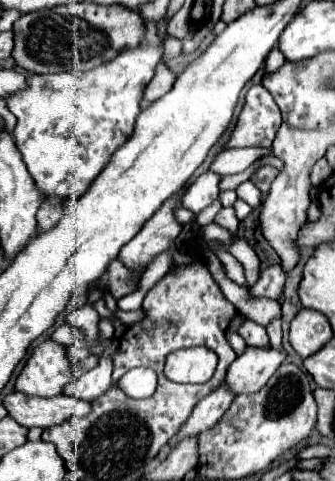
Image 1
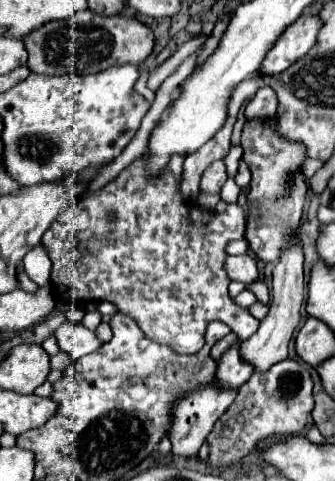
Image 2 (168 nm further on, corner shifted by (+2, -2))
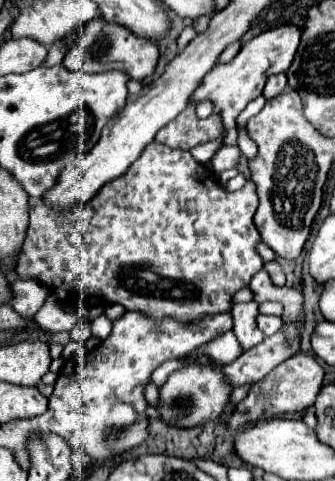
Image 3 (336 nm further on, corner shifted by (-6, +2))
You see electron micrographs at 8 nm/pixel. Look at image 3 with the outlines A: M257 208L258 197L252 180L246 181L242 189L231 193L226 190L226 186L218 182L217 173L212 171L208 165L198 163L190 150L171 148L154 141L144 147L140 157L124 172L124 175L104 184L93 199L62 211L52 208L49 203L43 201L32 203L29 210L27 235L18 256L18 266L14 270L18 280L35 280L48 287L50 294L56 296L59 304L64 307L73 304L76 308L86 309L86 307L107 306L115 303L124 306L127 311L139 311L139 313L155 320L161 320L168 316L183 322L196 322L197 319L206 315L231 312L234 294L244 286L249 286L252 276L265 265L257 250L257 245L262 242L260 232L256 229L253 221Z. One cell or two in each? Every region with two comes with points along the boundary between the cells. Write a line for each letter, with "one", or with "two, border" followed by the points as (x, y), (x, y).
A: one

